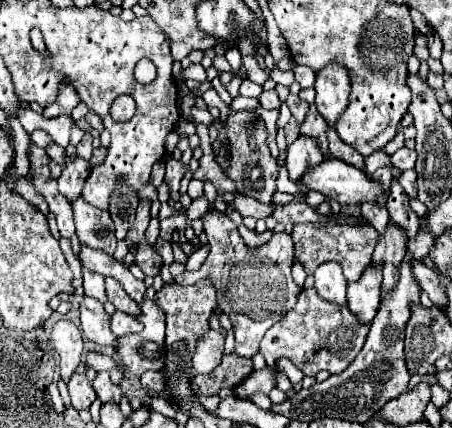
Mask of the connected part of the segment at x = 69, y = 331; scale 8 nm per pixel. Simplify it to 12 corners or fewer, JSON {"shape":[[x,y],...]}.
{"shape":[[58,320],[50,342],[60,354],[68,382],[82,362],[82,332],[72,320]]}

